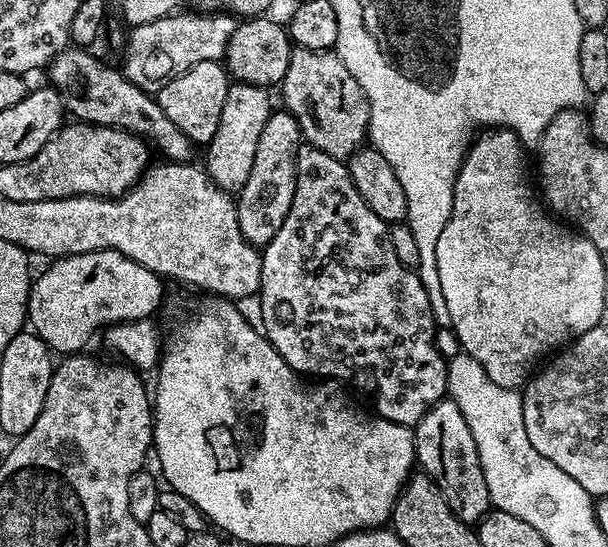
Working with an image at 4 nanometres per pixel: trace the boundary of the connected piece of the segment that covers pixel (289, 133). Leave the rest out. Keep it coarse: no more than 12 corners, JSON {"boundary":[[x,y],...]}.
{"boundary":[[270,113],[247,185],[239,229],[266,247],[295,197],[299,121]]}

